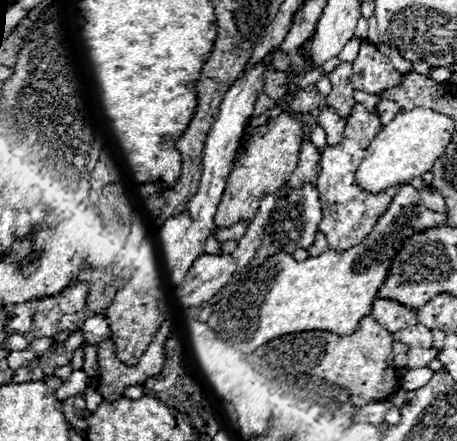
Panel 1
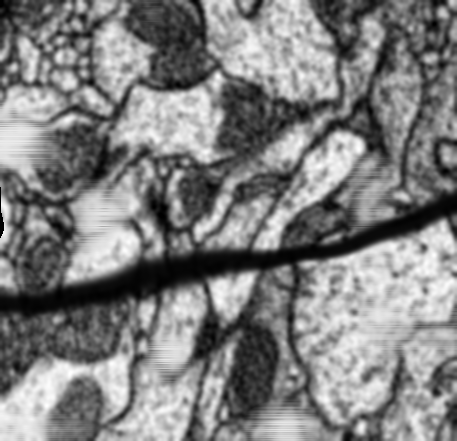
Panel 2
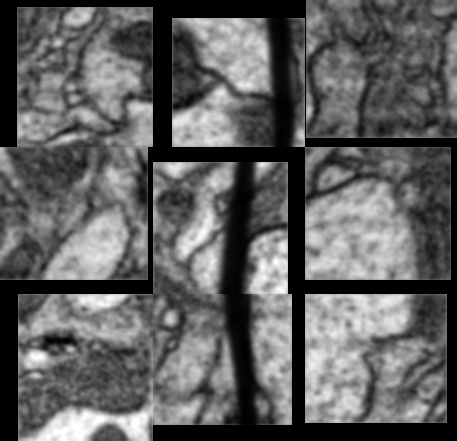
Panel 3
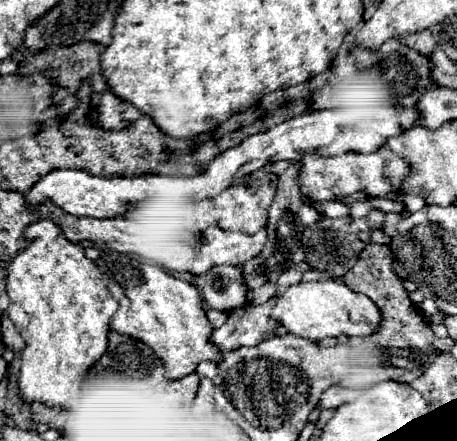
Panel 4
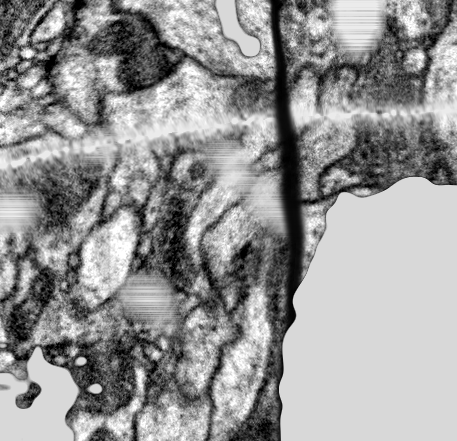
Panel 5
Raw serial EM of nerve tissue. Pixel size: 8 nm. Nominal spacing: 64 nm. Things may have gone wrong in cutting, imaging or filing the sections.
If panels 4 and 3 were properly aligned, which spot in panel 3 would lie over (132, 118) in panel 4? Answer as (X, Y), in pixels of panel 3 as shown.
(316, 186)

